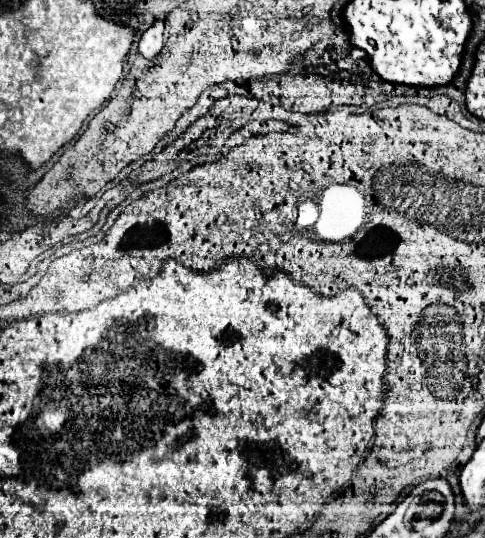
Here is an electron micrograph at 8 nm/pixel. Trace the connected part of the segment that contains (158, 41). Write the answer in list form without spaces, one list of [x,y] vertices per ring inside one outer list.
[[[156,19],[150,29],[142,33],[142,39],[138,43],[138,51],[144,57],[154,57],[162,49],[162,33],[164,33],[164,19]]]

